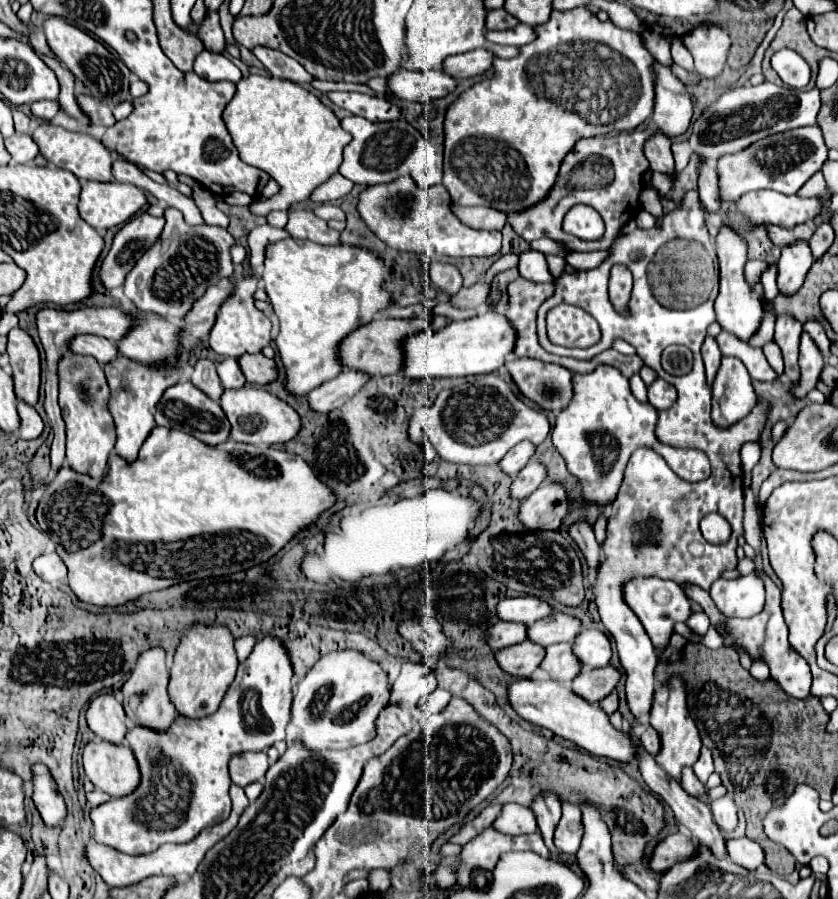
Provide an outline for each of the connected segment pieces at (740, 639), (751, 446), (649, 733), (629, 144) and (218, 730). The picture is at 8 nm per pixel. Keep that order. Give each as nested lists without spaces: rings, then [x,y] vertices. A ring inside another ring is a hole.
[[[763,576],[763,580],[765,580],[765,590],[767,590],[765,608],[747,620],[727,618],[723,624],[717,624],[715,628],[723,636],[723,644],[727,648],[737,646],[737,650],[747,652],[753,662],[755,660],[767,660],[767,666],[771,670],[771,678],[783,688],[783,692],[787,692],[787,696],[805,698],[807,688],[811,686],[809,666],[787,642],[787,624],[785,624],[783,614],[781,614],[781,590],[767,576]]]
[[[749,442],[743,445],[741,456],[741,467],[744,473],[750,473],[760,458],[760,442]]]
[[[647,728],[645,732],[643,732],[643,736],[641,736],[641,744],[643,744],[643,748],[649,752],[649,754],[657,754],[659,752],[659,736],[657,736],[657,732],[653,730],[653,728]]]
[[[641,130],[641,132],[619,132],[619,136],[607,134],[607,136],[577,140],[575,148],[563,158],[555,188],[551,188],[551,192],[539,204],[533,204],[523,212],[509,214],[509,224],[513,226],[513,230],[527,242],[547,236],[551,240],[567,244],[569,250],[579,250],[579,252],[609,248],[617,232],[631,220],[631,216],[635,216],[641,210],[637,196],[641,192],[641,176],[643,172],[649,170],[649,162],[643,154],[643,142],[647,140],[647,136],[649,132]],[[575,204],[589,204],[601,214],[605,222],[603,238],[595,242],[587,242],[563,230],[561,226],[563,216]]]
[[[273,636],[255,644],[251,656],[239,664],[237,678],[227,690],[219,710],[205,720],[191,720],[179,716],[167,734],[157,734],[149,728],[133,728],[127,732],[127,744],[133,748],[141,768],[141,786],[125,798],[113,798],[91,810],[95,826],[95,840],[125,854],[147,854],[165,842],[191,842],[203,828],[223,822],[231,812],[229,800],[229,760],[239,752],[267,752],[277,740],[285,738],[285,726],[291,710],[291,662],[287,650]]]

